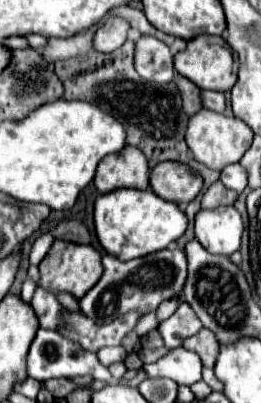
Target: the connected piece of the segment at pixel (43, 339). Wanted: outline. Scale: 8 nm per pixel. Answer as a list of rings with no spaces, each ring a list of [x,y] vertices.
[[[37,330],[37,336],[31,344],[29,358],[27,358],[27,370],[29,376],[35,380],[49,380],[49,378],[73,378],[73,364],[79,364],[77,374],[79,376],[91,376],[93,380],[105,380],[107,384],[113,380],[109,370],[99,362],[95,352],[83,350],[77,342],[71,342],[69,338],[63,338],[55,330]]]

